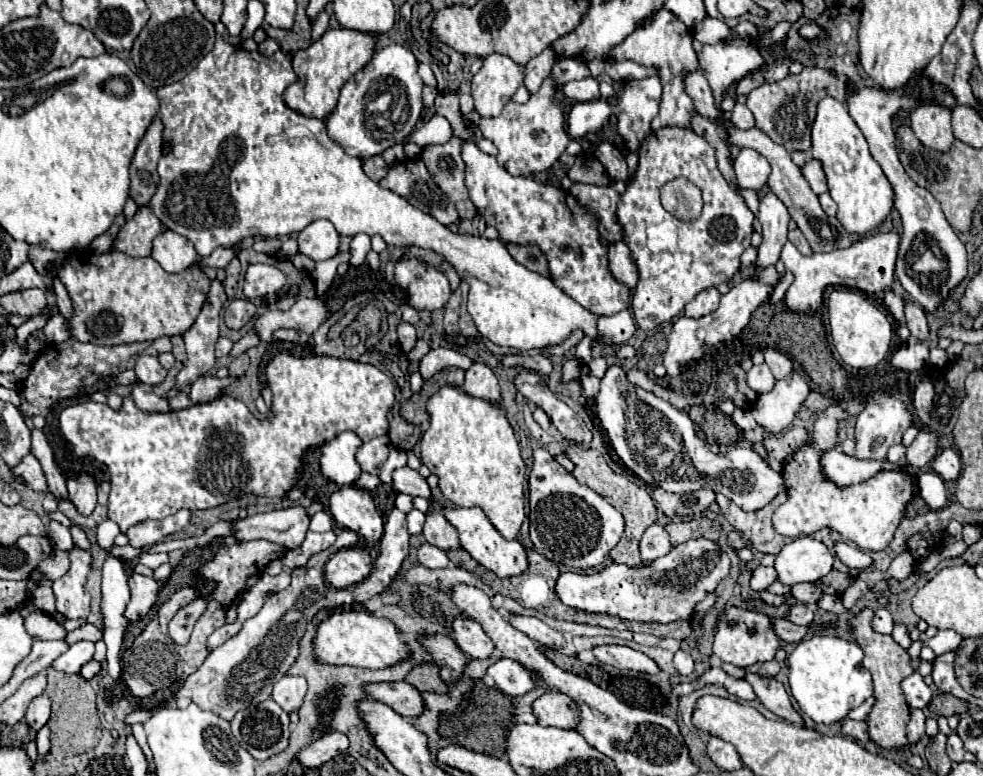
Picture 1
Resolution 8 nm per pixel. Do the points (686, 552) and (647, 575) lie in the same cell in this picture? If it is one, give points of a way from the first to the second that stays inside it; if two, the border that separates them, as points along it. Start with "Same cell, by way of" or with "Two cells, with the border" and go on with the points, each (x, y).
Same cell, by way of (666, 564)

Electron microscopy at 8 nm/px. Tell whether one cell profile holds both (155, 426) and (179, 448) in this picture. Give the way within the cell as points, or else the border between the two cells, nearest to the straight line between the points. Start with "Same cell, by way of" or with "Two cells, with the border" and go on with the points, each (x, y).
Same cell, by way of (147, 430), (145, 454)

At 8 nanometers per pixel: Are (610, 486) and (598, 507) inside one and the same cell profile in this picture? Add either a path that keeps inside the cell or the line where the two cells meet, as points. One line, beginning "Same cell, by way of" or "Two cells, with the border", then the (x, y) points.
Two cells, with the border (572, 474), (579, 483), (593, 489), (595, 493), (604, 497), (623, 515), (625, 528), (623, 536), (619, 541)

